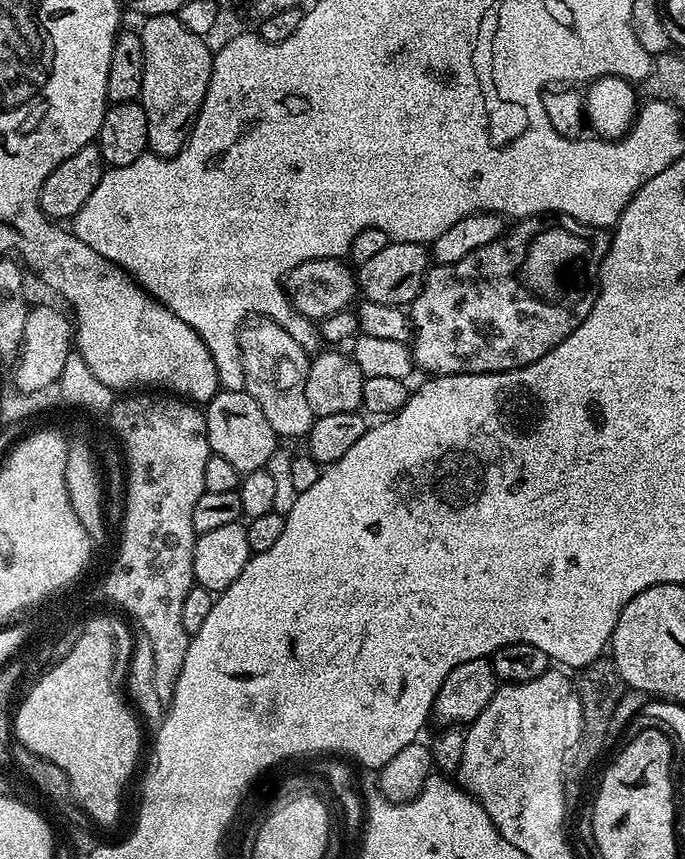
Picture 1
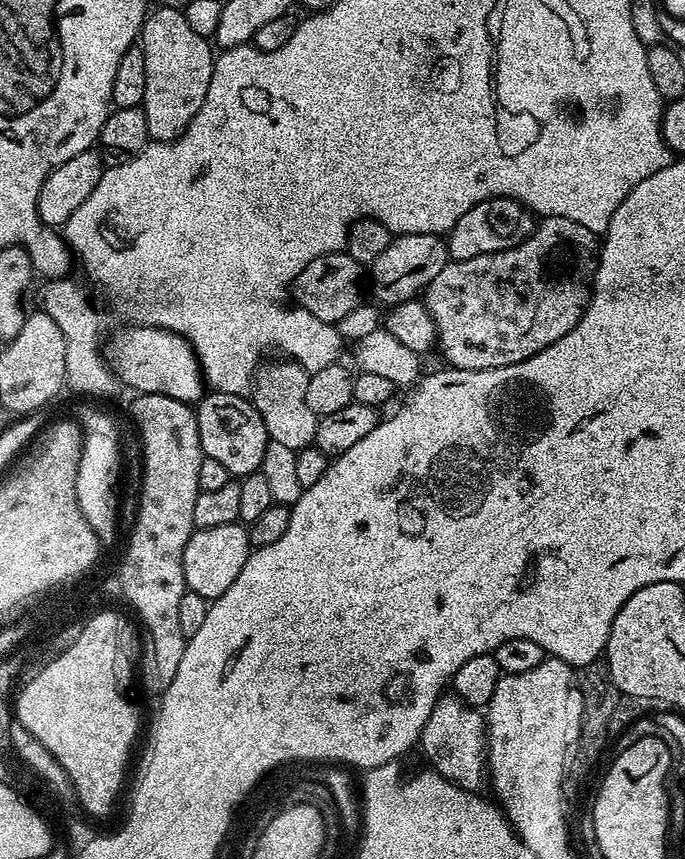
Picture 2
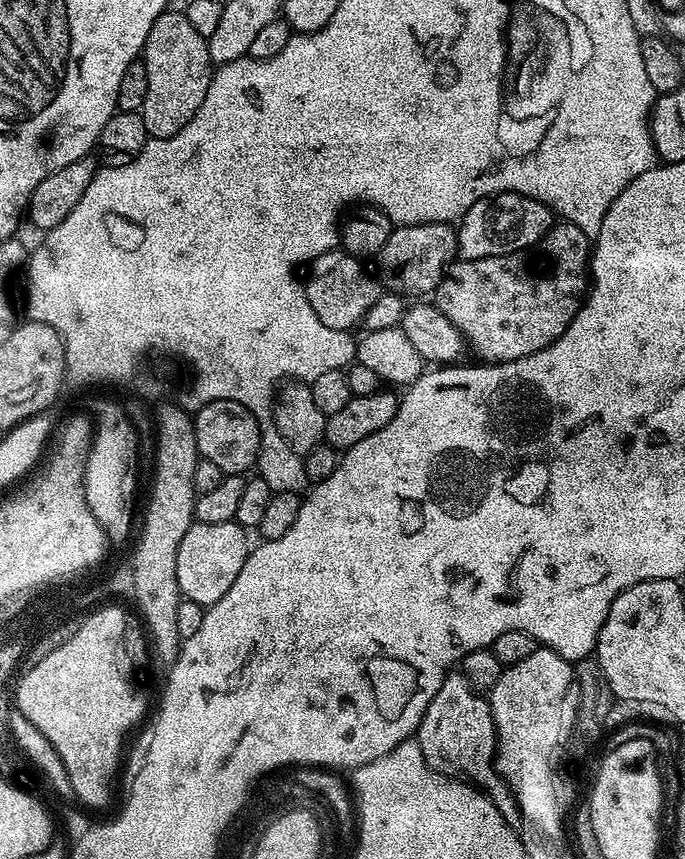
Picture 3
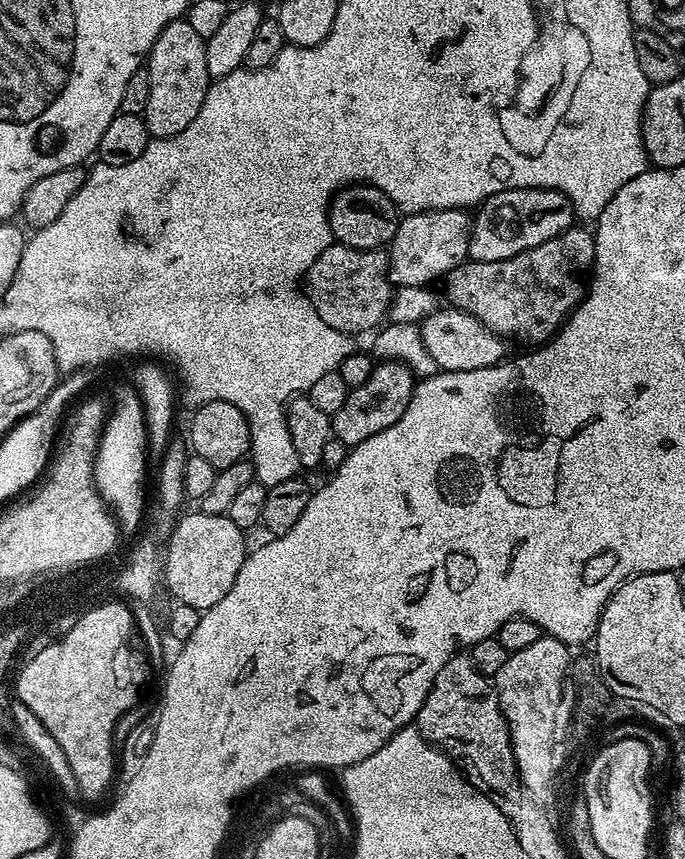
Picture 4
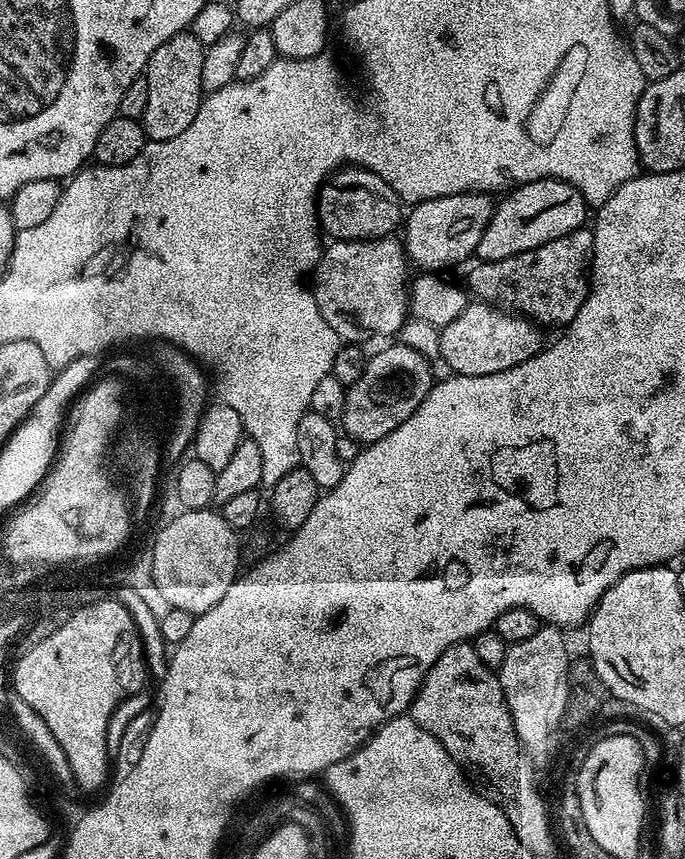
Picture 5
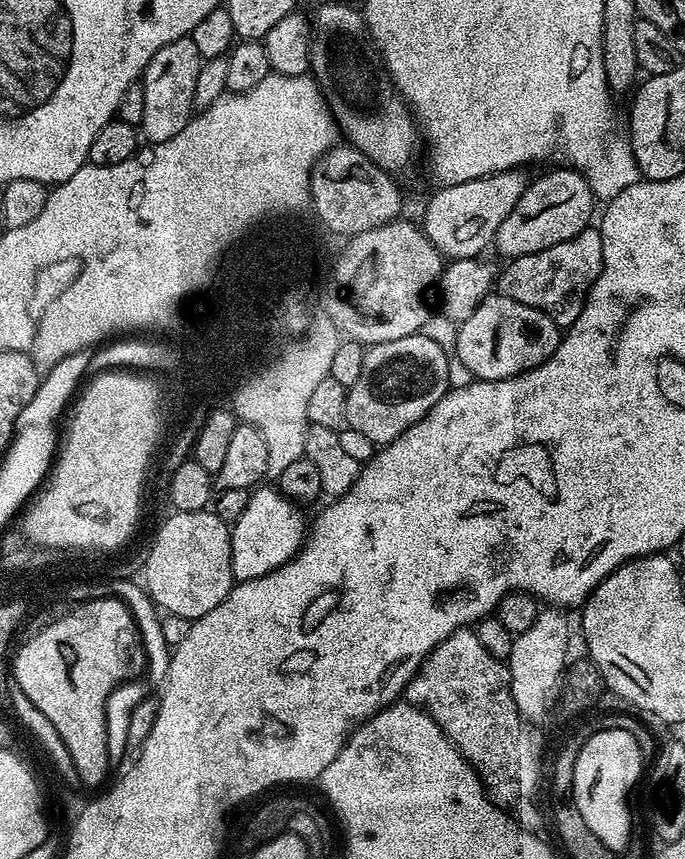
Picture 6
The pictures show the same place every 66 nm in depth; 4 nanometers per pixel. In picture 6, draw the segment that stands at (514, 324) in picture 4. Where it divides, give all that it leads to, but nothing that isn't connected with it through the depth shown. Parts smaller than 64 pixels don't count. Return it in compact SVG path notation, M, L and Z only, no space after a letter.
M595 227L583 228L574 238L566 238L566 242L558 242L558 246L546 246L546 250L538 250L534 254L513 256L507 261L505 268L498 272L498 288L503 295L514 298L536 310L542 310L554 318L554 322L561 326L573 324L582 314L582 306L588 297L588 291L594 286L598 274L602 270L602 238Z

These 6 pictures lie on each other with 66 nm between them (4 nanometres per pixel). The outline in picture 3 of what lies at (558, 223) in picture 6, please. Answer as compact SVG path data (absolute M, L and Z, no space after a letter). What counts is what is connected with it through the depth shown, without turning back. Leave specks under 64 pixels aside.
M499 192L474 202L474 206L460 217L456 228L456 250L461 260L523 252L538 243L552 229L553 223L552 209L542 202L517 192Z

